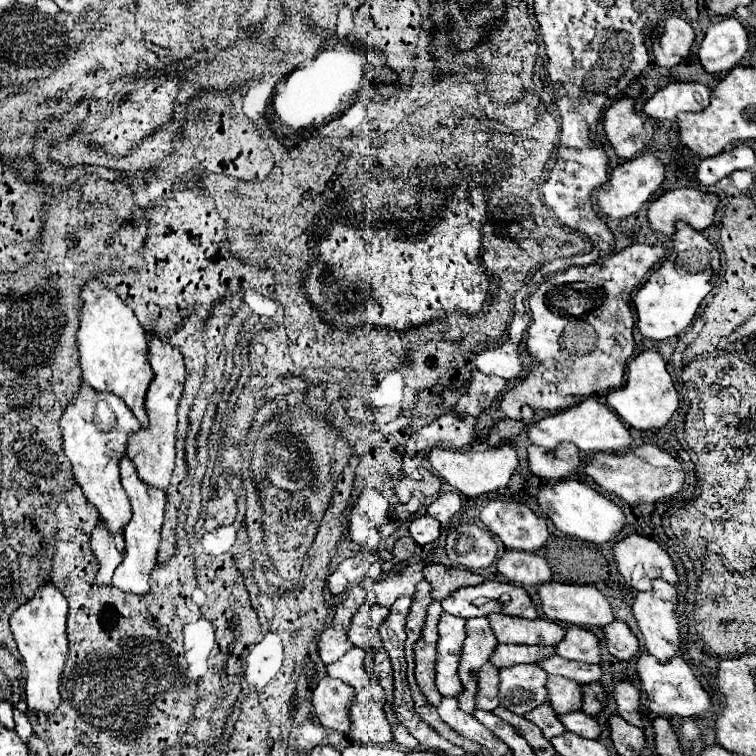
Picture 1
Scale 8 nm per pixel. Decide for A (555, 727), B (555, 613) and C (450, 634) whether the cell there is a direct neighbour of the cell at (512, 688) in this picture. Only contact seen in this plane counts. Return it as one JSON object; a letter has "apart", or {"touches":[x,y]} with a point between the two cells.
{"A":{"touches":[535,707]},"B":"apart","C":"apart"}

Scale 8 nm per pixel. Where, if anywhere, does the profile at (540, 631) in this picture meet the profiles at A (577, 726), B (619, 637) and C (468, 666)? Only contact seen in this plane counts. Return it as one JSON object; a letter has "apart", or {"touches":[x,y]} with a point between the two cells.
{"A":"apart","B":"apart","C":{"touches":[492,630]}}

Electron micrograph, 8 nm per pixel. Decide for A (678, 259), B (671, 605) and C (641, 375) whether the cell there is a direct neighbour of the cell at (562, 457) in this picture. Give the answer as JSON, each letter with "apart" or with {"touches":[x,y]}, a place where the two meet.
{"A":"apart","B":"apart","C":"apart"}

